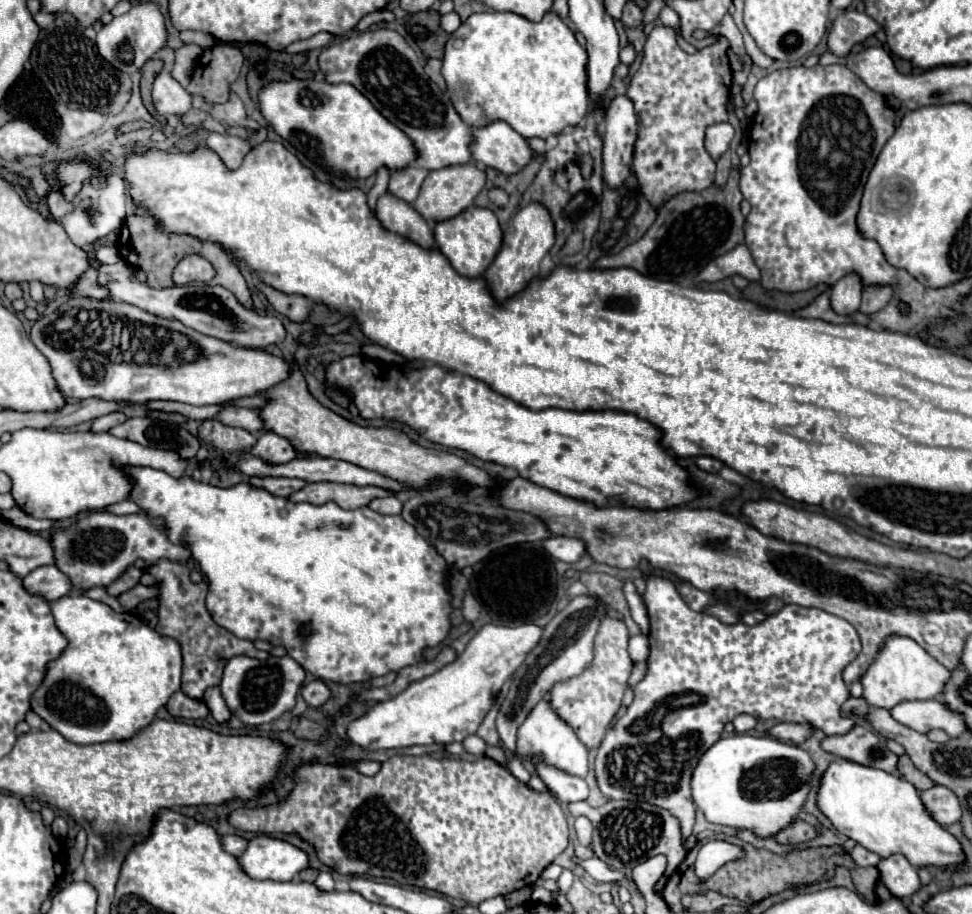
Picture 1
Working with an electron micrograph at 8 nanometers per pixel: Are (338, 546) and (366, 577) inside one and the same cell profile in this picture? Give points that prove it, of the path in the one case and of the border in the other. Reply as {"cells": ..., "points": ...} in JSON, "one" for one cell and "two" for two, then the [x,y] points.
{"cells":"one","points":[[338,564]]}

